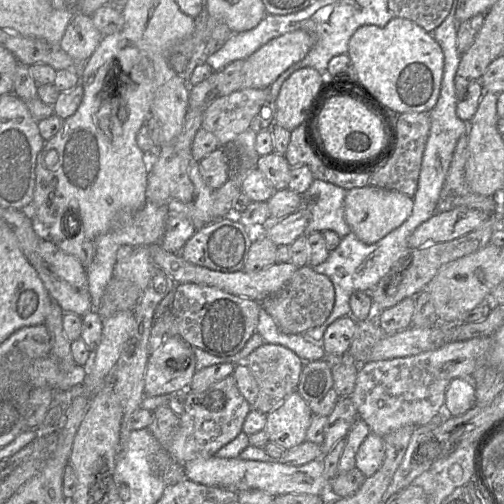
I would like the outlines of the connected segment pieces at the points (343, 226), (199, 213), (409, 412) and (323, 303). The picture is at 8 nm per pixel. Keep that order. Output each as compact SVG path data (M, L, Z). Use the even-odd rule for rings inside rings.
M314 180L302 196L301 208L310 213L306 234L331 230L341 238L351 233L344 216L344 199L347 190L331 183Z
M193 159L189 166L189 178L194 185L194 200L187 204L172 200L167 204L167 207L170 213L185 215L199 229L214 220L213 203L215 190L211 190L203 181L199 170L199 162Z
M478 337L465 341L446 343L434 350L399 357L390 360L372 361L360 364L355 389L350 396L359 418L370 428L371 433L386 436L404 426L429 425L444 411L446 390L454 380L470 379L478 367L488 364L488 356L492 347L492 337Z
M311 265L299 268L280 290L261 302L281 332L301 335L323 325L331 315L334 304L335 288L332 281L314 271Z

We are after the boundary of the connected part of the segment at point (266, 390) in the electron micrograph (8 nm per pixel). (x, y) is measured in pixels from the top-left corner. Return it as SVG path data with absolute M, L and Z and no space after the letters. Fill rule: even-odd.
M265 343L253 351L243 363L247 365L259 388L258 398L253 408L266 415L294 391L297 391L300 375L305 365L305 362L290 349L269 343Z

